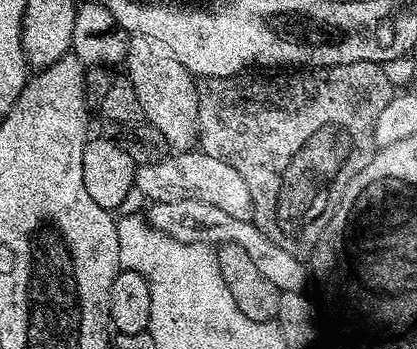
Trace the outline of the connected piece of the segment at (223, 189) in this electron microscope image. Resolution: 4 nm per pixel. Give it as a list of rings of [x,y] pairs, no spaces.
[[[198,148],[185,152],[170,152],[164,160],[156,164],[137,167],[134,171],[134,184],[137,193],[150,198],[151,203],[204,200],[208,204],[216,204],[230,216],[236,216],[245,222],[251,221],[254,216],[252,192],[248,192],[244,176],[240,176],[240,172],[232,168],[232,164],[224,164],[224,160],[203,154]]]

